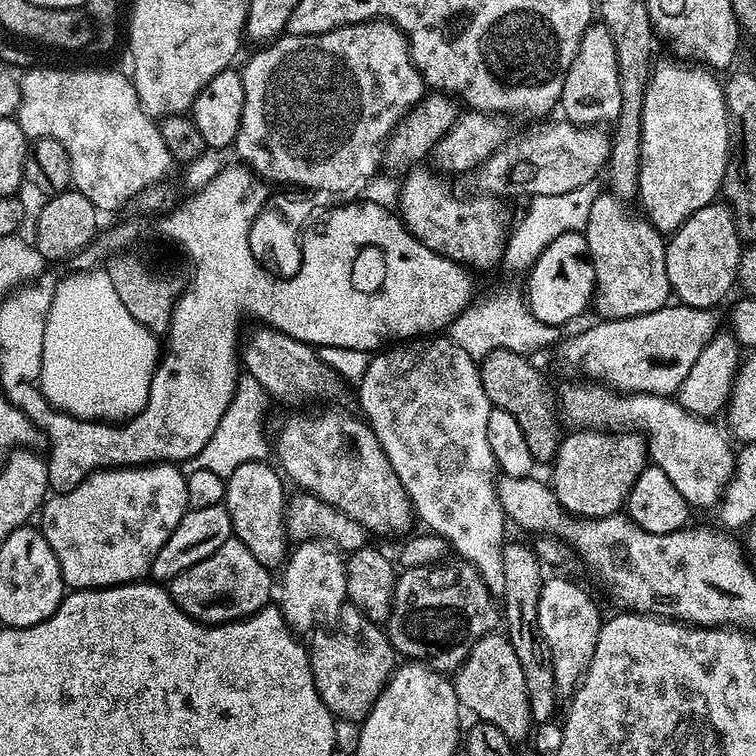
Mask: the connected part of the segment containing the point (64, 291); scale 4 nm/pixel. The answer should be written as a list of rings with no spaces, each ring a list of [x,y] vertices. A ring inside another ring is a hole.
[[[76,272],[60,285],[55,285],[46,318],[46,334],[42,334],[42,370],[40,389],[48,404],[53,404],[79,420],[126,419],[132,426],[133,414],[151,391],[152,375],[162,356],[162,348],[156,345],[157,337],[144,325],[140,325],[118,298],[110,278],[103,272]]]

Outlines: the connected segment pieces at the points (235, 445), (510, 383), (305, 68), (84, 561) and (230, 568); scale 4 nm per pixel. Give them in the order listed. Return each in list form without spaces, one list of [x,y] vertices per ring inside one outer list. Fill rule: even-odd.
[[[242,374],[236,379],[234,398],[230,398],[230,406],[226,406],[226,414],[218,422],[218,430],[210,437],[210,442],[202,446],[202,450],[194,458],[183,461],[185,473],[201,468],[210,470],[213,474],[228,477],[242,466],[242,462],[255,460],[267,461],[270,456],[270,436],[264,433],[264,415],[268,412],[270,397],[266,389],[258,382],[258,378]]]
[[[499,348],[479,361],[482,387],[493,408],[512,414],[522,428],[535,463],[542,466],[556,459],[562,441],[561,421],[555,407],[547,404],[548,396],[540,385],[540,372],[525,353],[514,348]]]
[[[367,20],[361,24],[342,26],[338,30],[330,30],[321,36],[289,36],[281,35],[267,46],[261,47],[242,67],[244,78],[244,105],[242,106],[242,122],[236,135],[234,152],[241,156],[243,163],[256,176],[276,186],[291,186],[296,190],[312,192],[329,192],[332,196],[341,196],[344,202],[352,202],[364,192],[364,187],[372,180],[372,175],[382,168],[382,149],[389,136],[396,130],[397,124],[403,120],[414,105],[419,104],[426,95],[424,77],[412,61],[412,49],[404,33],[391,20]]]
[[[169,463],[146,464],[135,468],[97,468],[82,483],[74,486],[74,490],[49,495],[38,513],[38,527],[40,533],[46,538],[46,542],[50,542],[50,550],[54,550],[54,558],[58,558],[58,566],[65,585],[69,589],[79,590],[81,588],[113,588],[119,584],[134,584],[143,581],[152,571],[152,563],[158,550],[166,546],[166,538],[174,534],[178,522],[182,522],[184,513],[189,511],[184,477],[185,473],[177,465]]]
[[[238,539],[222,542],[210,558],[182,570],[170,582],[172,601],[190,618],[200,624],[230,624],[269,607],[274,596],[274,576]]]

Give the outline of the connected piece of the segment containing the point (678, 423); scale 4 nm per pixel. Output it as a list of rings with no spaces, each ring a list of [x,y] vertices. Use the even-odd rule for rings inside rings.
[[[599,382],[568,384],[560,392],[558,412],[563,423],[572,430],[603,430],[606,432],[639,432],[648,445],[648,455],[655,467],[666,470],[666,478],[674,482],[678,494],[686,498],[693,509],[712,508],[719,505],[721,496],[736,469],[737,453],[728,445],[729,437],[720,433],[720,428],[711,419],[690,414],[680,405],[679,399],[671,396],[651,396],[637,392],[617,392]]]

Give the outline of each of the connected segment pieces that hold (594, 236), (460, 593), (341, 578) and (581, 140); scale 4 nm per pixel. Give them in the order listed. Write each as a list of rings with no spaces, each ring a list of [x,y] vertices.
[[[601,191],[590,206],[590,218],[583,234],[588,243],[588,259],[594,266],[596,294],[594,312],[600,320],[634,318],[665,307],[672,296],[666,278],[665,237],[643,215],[631,212],[625,201]]]
[[[448,563],[406,568],[397,575],[386,631],[388,641],[405,661],[452,674],[483,636],[497,631],[502,612],[474,566]]]
[[[319,539],[297,543],[283,565],[284,577],[278,580],[278,607],[289,628],[297,634],[312,634],[321,626],[331,626],[340,617],[340,611],[346,607],[348,591],[346,590],[346,560],[335,547],[321,542]]]
[[[557,119],[557,124],[544,124],[537,132],[526,136],[509,139],[486,162],[475,169],[477,193],[488,198],[505,198],[504,196],[553,196],[554,194],[570,194],[570,190],[578,190],[578,186],[593,183],[596,175],[603,173],[610,158],[611,135],[600,126],[581,126],[571,120]]]

